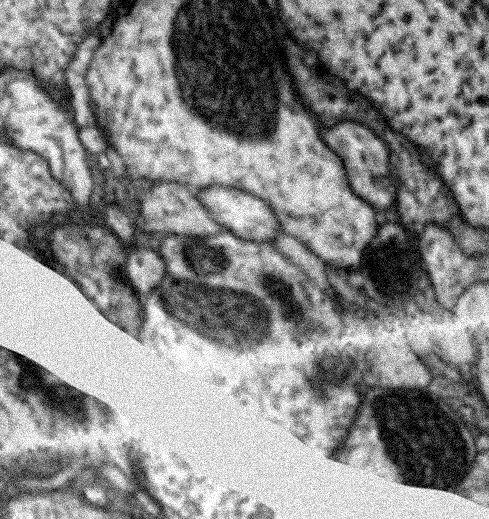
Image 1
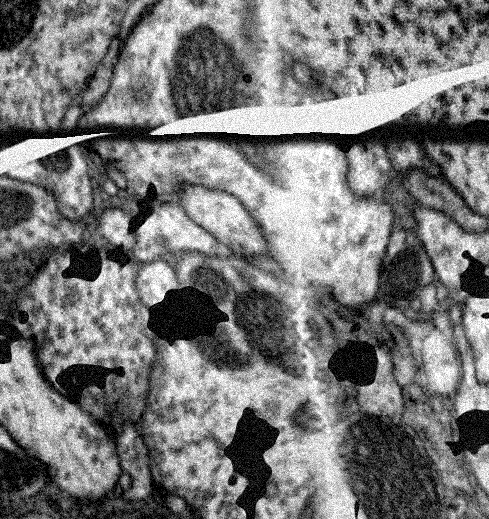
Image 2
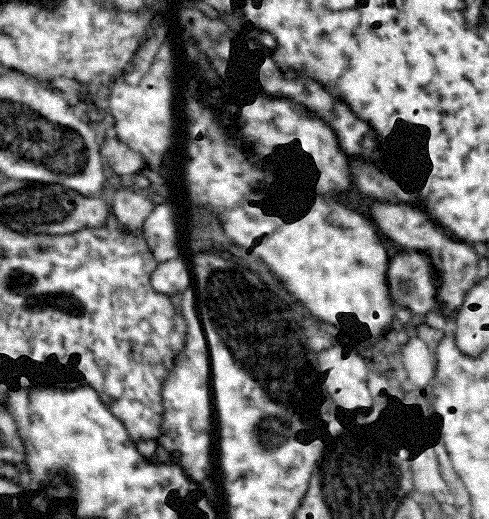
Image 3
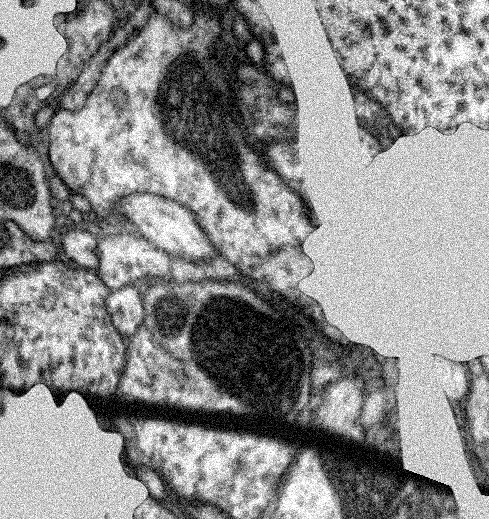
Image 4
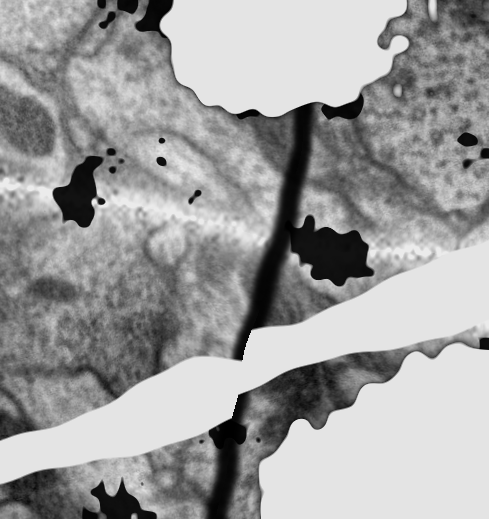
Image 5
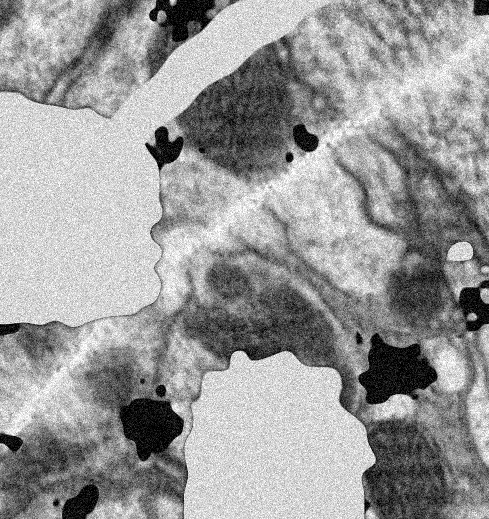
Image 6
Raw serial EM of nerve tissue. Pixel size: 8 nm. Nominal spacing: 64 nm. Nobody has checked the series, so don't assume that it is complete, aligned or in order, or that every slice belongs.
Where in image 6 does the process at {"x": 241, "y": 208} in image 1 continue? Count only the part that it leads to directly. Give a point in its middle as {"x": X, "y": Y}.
{"x": 257, "y": 227}

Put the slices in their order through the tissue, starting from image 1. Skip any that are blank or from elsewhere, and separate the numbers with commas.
1, 6, 2, 4, 5, 3

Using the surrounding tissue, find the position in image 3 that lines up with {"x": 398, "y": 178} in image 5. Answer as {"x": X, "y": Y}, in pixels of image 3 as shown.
{"x": 428, "y": 204}

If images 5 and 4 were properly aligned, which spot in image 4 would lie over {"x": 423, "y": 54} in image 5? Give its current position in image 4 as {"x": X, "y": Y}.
{"x": 478, "y": 73}

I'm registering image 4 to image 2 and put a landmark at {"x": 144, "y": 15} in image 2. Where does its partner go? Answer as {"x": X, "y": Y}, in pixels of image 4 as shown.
{"x": 128, "y": 30}

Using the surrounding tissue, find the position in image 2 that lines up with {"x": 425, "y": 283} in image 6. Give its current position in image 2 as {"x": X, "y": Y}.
{"x": 407, "y": 260}

